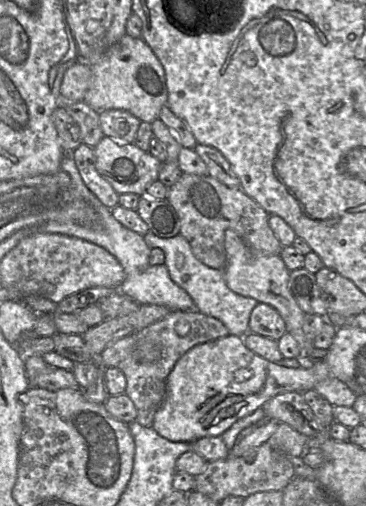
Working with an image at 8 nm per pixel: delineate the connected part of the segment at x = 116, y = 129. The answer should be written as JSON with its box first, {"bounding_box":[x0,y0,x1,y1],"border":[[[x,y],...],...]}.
{"bounding_box":[99,110,141,143],"border":[[[104,110],[99,121],[105,136],[122,143],[133,143],[141,121],[128,111]]]}

